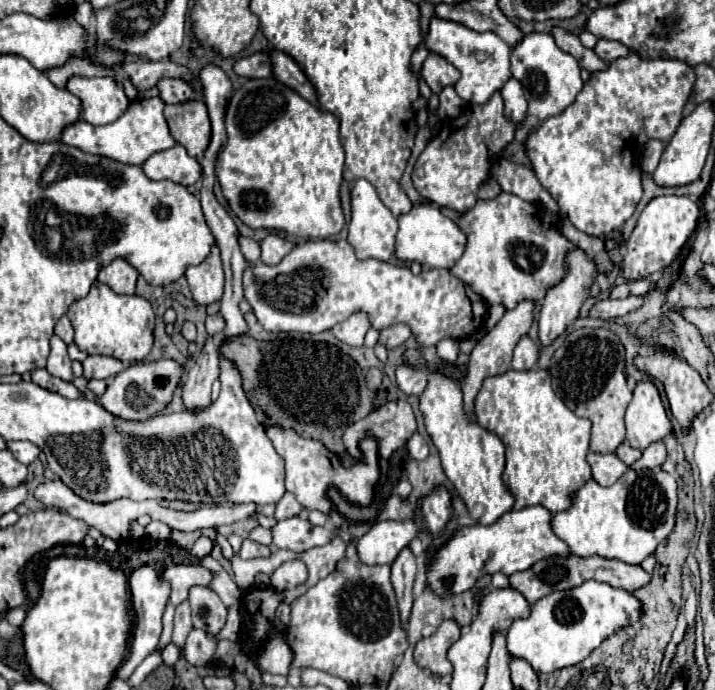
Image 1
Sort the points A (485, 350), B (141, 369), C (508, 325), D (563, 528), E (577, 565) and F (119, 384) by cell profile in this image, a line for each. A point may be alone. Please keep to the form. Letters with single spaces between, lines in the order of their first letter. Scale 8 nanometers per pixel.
A C
B F
D
E

